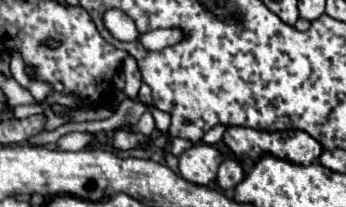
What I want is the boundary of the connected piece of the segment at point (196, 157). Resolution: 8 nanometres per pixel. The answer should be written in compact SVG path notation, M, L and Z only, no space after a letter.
M199 142L181 154L179 172L185 180L207 186L209 182L213 182L217 178L217 168L219 168L221 160L223 158L217 148Z

